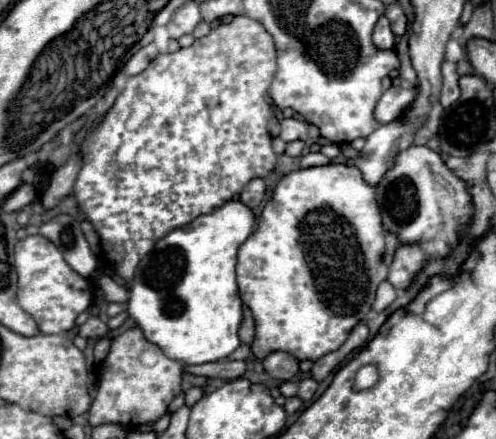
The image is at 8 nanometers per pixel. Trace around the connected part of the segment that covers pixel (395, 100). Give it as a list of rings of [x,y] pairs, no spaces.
[[[401,82],[399,86],[391,86],[377,102],[375,106],[375,120],[381,124],[387,124],[395,118],[399,118],[405,108],[413,102],[415,98],[415,88],[409,86],[407,82]]]

